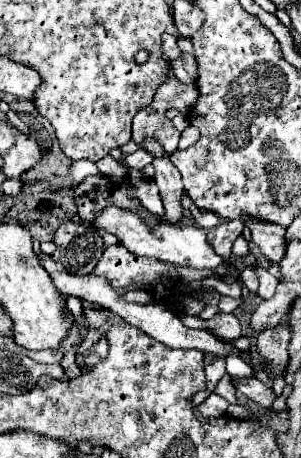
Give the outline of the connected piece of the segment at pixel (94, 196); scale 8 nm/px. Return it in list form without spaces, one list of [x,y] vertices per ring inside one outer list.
[[[103,173],[89,175],[75,187],[75,205],[83,223],[93,223],[101,211],[111,205],[137,213],[147,227],[155,227],[161,221],[159,215],[149,213],[141,201],[133,197],[133,185],[127,179],[119,181]]]

